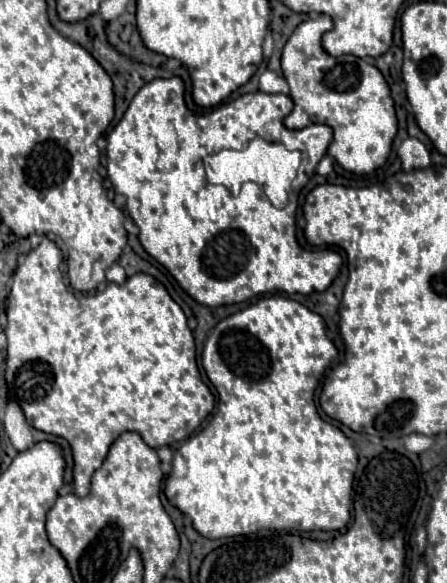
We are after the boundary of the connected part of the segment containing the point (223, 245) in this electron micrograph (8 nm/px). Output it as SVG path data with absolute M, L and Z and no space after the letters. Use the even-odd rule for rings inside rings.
M157 78L149 82L135 94L121 122L107 136L107 178L113 184L113 192L125 196L125 210L139 228L139 242L145 252L165 266L193 300L209 308L239 304L269 292L311 294L327 290L339 272L341 256L333 250L303 250L295 238L295 212L289 212L289 208L273 208L253 182L243 184L239 196L231 196L223 186L211 186L205 178L203 160L219 150L243 150L251 140L259 138L271 144L283 144L287 150L299 150L303 154L301 170L313 172L331 144L331 128L311 124L301 130L287 130L283 118L291 112L293 102L285 94L243 94L221 108L205 112L205 116L189 112L183 94L185 86L179 78Z

